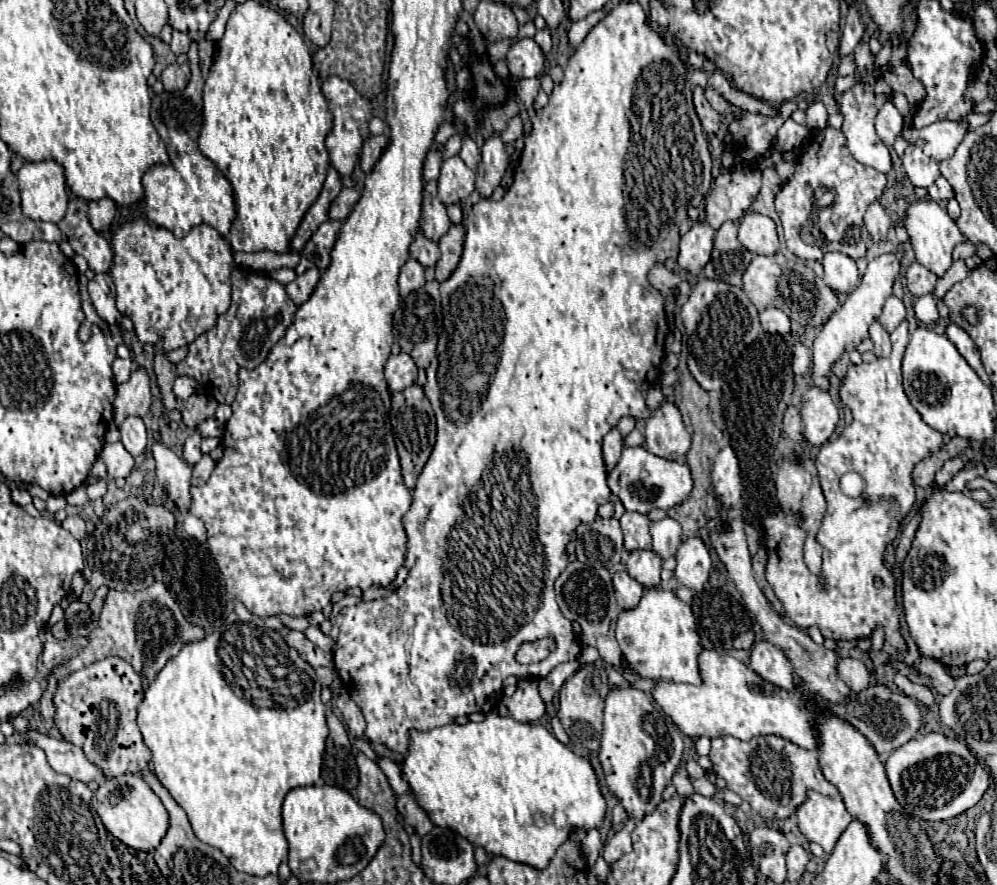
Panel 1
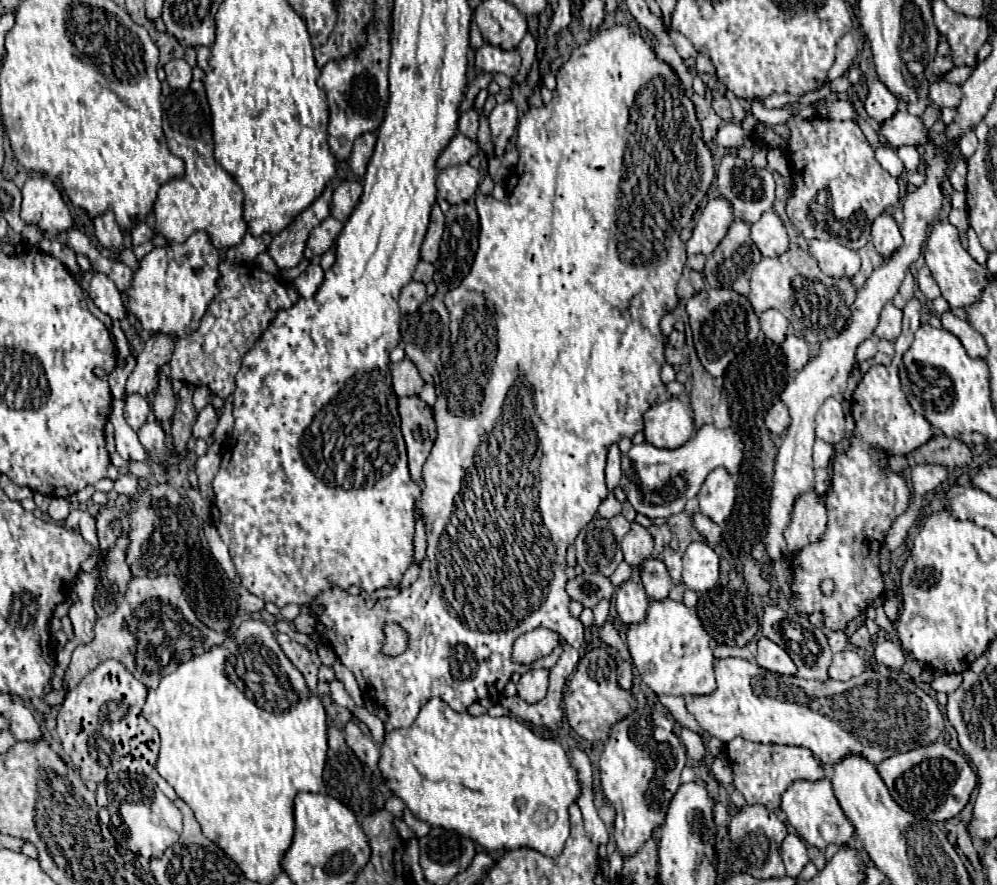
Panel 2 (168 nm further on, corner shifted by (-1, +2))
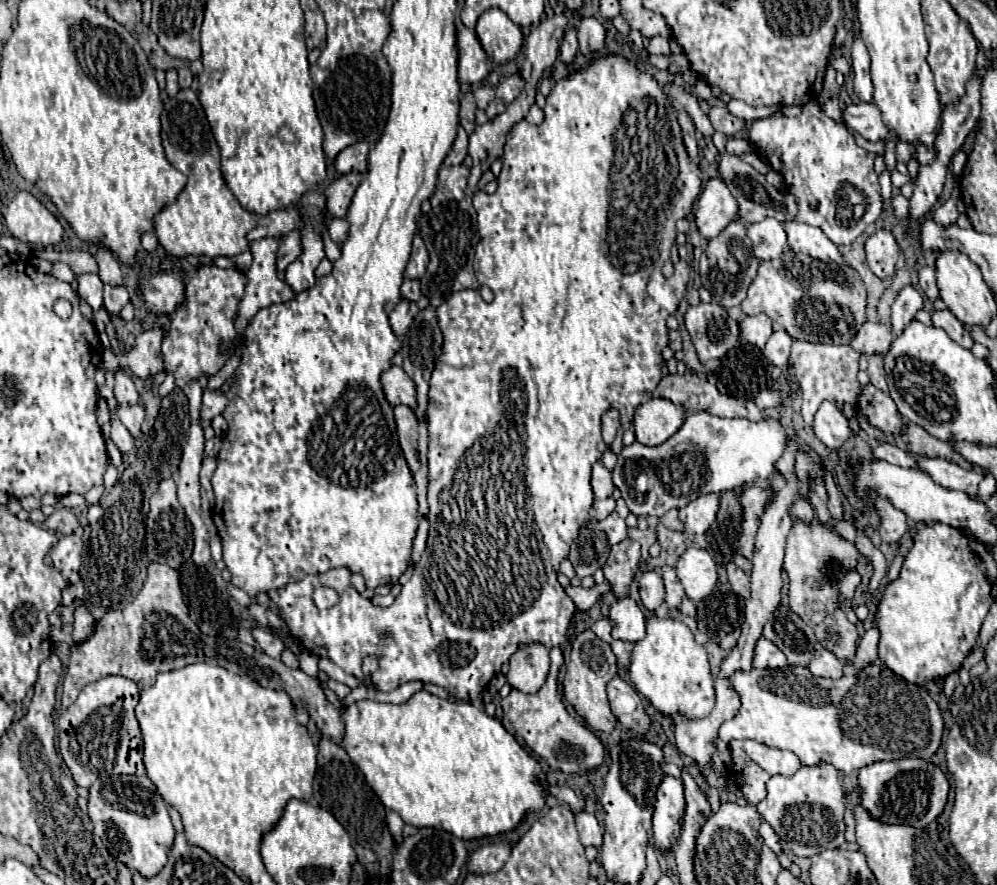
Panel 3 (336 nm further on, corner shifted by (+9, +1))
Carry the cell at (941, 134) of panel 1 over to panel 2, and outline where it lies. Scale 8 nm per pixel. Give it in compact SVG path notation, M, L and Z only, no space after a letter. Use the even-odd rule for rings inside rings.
M901 107L889 121L881 125L881 133L885 135L887 143L891 147L901 147L901 145L913 145L913 147L925 147L931 141L931 133L925 127L921 117L909 115L905 107Z

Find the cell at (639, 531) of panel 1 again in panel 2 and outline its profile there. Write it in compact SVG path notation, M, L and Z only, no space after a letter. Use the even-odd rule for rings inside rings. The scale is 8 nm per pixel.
M633 521L629 533L621 541L621 551L625 555L625 561L631 567L641 565L643 559L651 557L651 553L653 553L653 537L651 537L651 533L643 525Z

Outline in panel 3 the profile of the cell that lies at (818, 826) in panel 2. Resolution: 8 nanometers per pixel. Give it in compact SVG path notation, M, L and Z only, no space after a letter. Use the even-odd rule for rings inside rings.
M829 762L801 766L793 776L773 776L767 782L765 800L761 800L755 808L761 818L775 830L781 844L799 858L811 858L821 850L839 848L845 844L843 786L839 772L829 766Z

